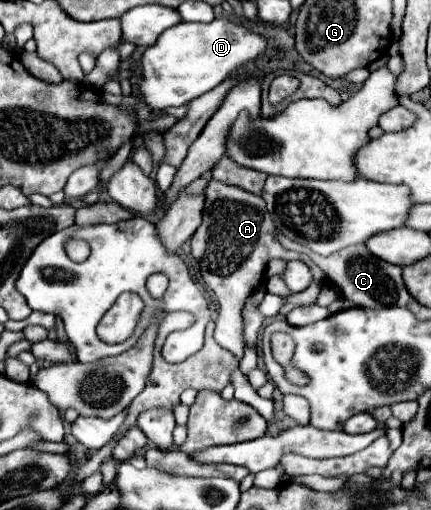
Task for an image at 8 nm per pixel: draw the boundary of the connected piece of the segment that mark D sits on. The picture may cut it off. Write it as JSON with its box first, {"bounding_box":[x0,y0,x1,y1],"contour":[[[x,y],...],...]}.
{"bounding_box":[137,17,265,111],"contour":[[[229,17],[211,23],[179,23],[159,35],[157,43],[147,47],[141,57],[141,77],[137,91],[141,101],[155,111],[181,107],[191,99],[215,89],[225,77],[247,61],[253,61],[265,49],[265,39],[251,33]]]}

